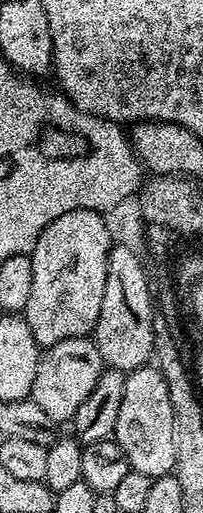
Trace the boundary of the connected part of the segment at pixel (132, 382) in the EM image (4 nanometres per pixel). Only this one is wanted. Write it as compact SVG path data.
M154 364L138 366L136 370L127 374L113 437L121 452L125 452L130 469L152 479L174 471L173 404L169 404L167 381L158 366Z

